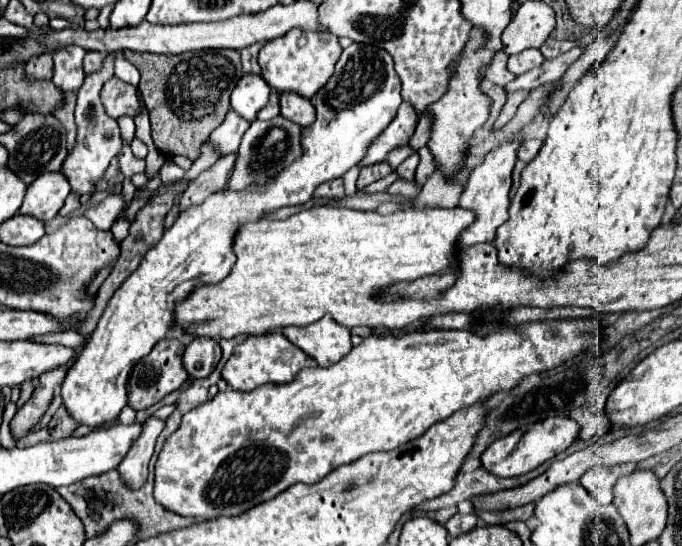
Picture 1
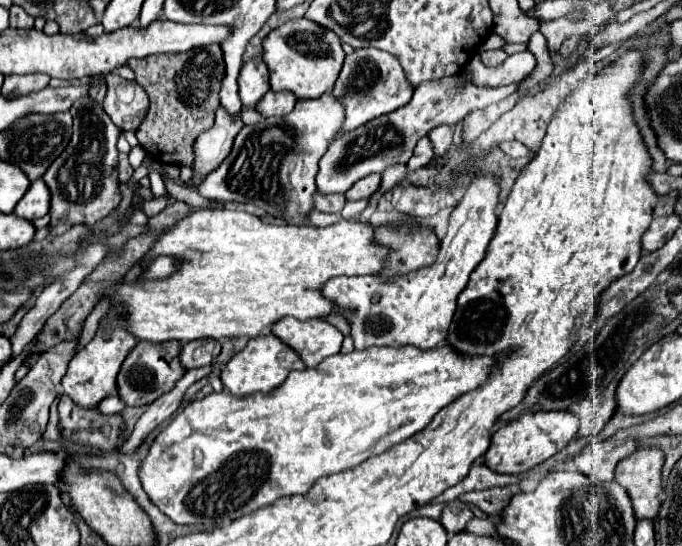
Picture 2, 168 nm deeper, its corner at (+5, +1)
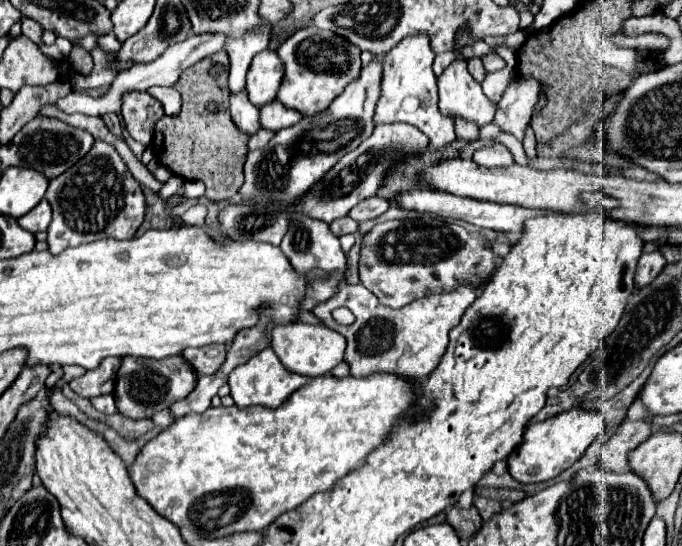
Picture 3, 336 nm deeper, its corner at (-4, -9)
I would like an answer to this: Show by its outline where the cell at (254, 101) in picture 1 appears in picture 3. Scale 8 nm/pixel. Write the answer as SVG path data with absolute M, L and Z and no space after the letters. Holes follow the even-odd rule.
M264 50L260 52L260 56L254 56L248 70L248 84L246 84L250 102L260 108L276 100L276 92L280 88L282 76L284 76L284 64L276 52Z

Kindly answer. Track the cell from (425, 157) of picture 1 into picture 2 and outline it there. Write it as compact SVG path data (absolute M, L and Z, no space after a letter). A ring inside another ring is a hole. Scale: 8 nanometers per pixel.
M443 124L443 126L437 126L435 130L429 132L429 138L431 138L433 146L435 146L437 156L443 156L449 150L449 146L453 144L453 130L455 130L453 126Z

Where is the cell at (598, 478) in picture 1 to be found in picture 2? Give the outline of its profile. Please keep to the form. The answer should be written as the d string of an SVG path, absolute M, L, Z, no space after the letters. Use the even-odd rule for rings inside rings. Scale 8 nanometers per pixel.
M595 440L587 444L579 456L575 456L573 466L575 470L587 474L593 482L607 482L613 478L617 462L633 454L635 448L637 444L633 440L623 442L623 446L615 446L611 440Z

